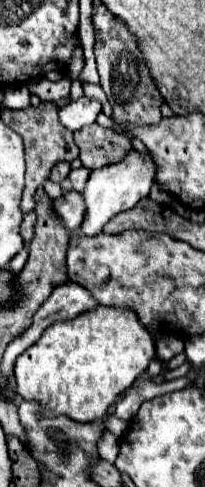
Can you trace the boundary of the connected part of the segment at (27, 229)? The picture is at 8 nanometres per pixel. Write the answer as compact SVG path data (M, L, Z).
M31 210L29 214L25 214L23 224L21 224L21 236L23 236L25 244L29 244L29 242L31 242L31 238L33 238L33 228L35 228L35 222L37 222L37 216L35 216L35 212L33 212L33 210Z

